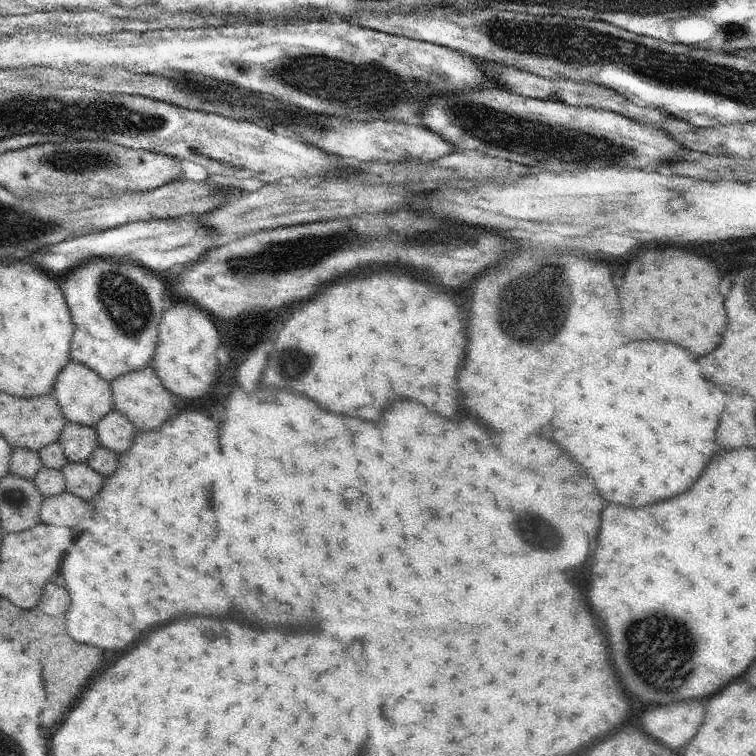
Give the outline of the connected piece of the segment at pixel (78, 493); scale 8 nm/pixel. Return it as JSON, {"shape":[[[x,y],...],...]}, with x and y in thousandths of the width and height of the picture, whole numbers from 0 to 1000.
{"shape":[[[90,611],[81,624],[87,635],[89,651],[114,665],[124,661],[138,643],[139,631],[130,627],[116,611]]]}

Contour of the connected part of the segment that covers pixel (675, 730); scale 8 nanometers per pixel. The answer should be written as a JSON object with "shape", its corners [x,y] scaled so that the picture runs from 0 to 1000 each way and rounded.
{"shape":[[[910,926],[902,931],[857,937],[849,947],[849,960],[857,974],[881,989],[899,992],[923,971],[934,947],[935,931],[931,926]]]}

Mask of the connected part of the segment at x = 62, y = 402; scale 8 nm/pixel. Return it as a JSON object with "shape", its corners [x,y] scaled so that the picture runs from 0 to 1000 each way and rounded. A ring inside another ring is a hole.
{"shape":[[[95,474],[78,493],[70,519],[78,540],[90,560],[126,565],[151,537],[147,507],[132,500],[119,484],[103,480]]]}

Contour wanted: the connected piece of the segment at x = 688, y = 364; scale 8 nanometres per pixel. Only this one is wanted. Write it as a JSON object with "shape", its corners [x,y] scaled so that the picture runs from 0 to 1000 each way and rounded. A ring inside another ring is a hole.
{"shape":[[[833,452],[817,460],[807,476],[783,481],[759,492],[738,550],[733,553],[730,582],[762,611],[767,611],[786,635],[786,643],[799,661],[833,672],[860,669],[873,661],[886,661],[907,651],[931,624],[947,601],[947,566],[958,545],[960,521],[955,513],[929,503],[926,484],[894,455],[881,452]]]}

